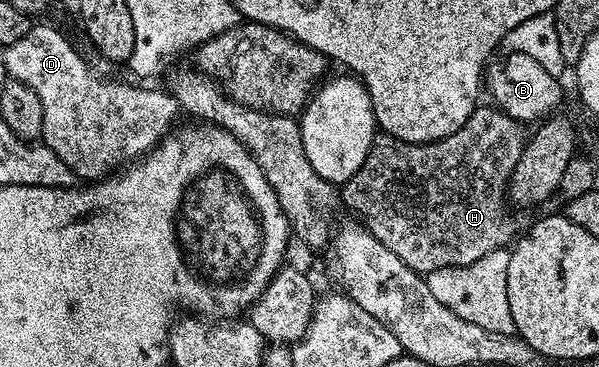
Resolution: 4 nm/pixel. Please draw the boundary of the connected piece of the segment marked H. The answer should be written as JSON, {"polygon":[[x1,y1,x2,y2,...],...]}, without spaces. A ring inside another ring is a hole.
{"polygon":[[476,107,453,135,425,145,411,145,380,132,369,147,369,155,365,155,365,163,341,186,341,201,343,197,344,203,359,216,358,224,385,243,414,273,426,275,445,267,477,263,477,259,510,246,520,232,507,201,511,176,525,144,524,126,498,107,483,108]]}

